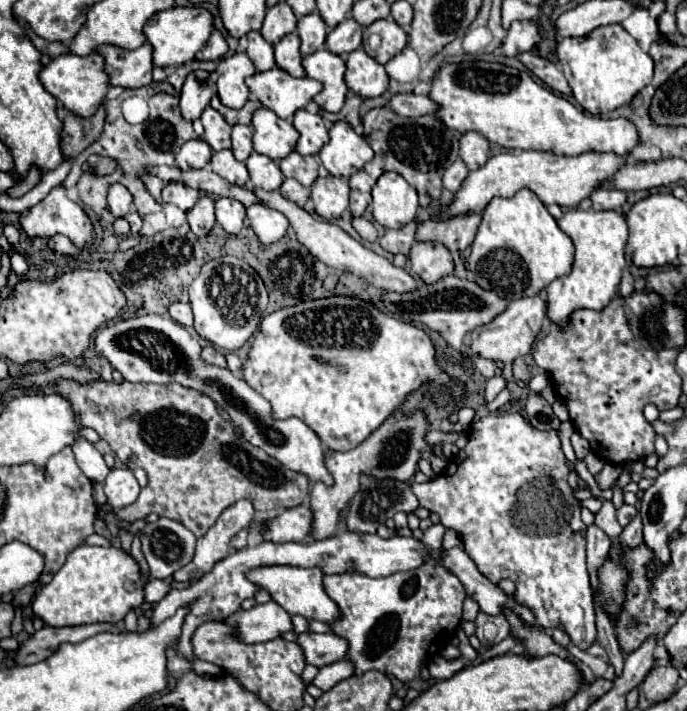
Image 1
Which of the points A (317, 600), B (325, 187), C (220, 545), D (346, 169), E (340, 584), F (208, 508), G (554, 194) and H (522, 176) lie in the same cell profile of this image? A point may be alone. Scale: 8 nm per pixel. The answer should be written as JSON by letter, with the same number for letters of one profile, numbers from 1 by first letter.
{"A":1,"B":2,"C":3,"D":4,"E":5,"F":6,"G":7,"H":7}

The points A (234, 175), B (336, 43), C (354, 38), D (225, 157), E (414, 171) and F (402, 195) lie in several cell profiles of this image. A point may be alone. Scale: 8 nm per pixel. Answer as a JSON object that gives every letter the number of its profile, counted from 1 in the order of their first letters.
{"A":1,"B":2,"C":2,"D":1,"E":3,"F":4}

